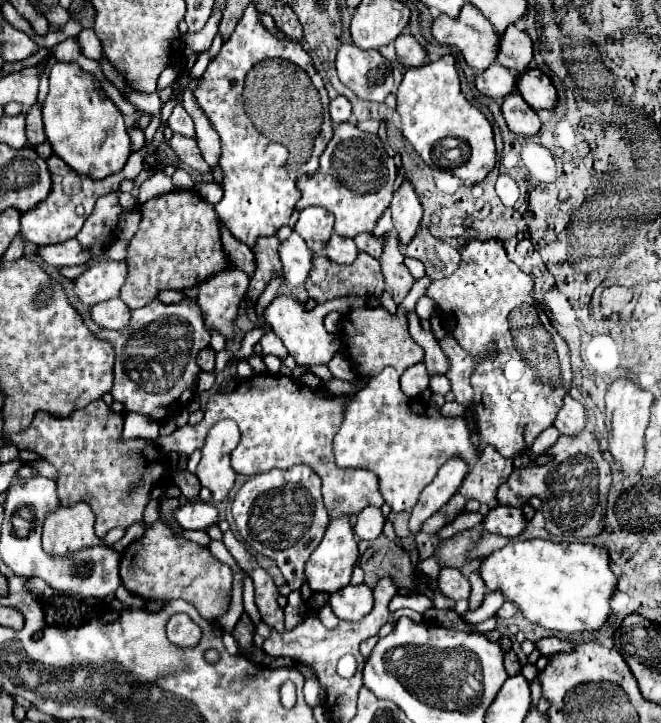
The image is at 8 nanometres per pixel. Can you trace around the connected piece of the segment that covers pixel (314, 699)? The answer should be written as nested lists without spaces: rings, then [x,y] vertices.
[[[308,678],[304,684],[304,698],[310,706],[318,704],[318,696],[320,696],[320,684],[314,678]]]

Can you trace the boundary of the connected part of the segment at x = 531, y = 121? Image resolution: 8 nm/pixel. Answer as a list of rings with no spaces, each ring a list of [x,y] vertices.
[[[510,94],[504,102],[502,102],[502,114],[508,122],[508,128],[514,134],[520,136],[534,136],[538,134],[542,122],[538,118],[538,114],[524,102],[524,98],[520,94]]]

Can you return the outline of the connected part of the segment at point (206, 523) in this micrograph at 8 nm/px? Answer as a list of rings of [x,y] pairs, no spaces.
[[[186,502],[174,512],[174,518],[184,530],[208,530],[210,526],[218,524],[218,510],[206,502]]]

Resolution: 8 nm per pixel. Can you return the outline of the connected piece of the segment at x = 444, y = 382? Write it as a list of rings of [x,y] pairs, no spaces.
[[[434,376],[430,380],[430,388],[434,394],[446,394],[446,392],[450,392],[450,382],[446,376]]]

